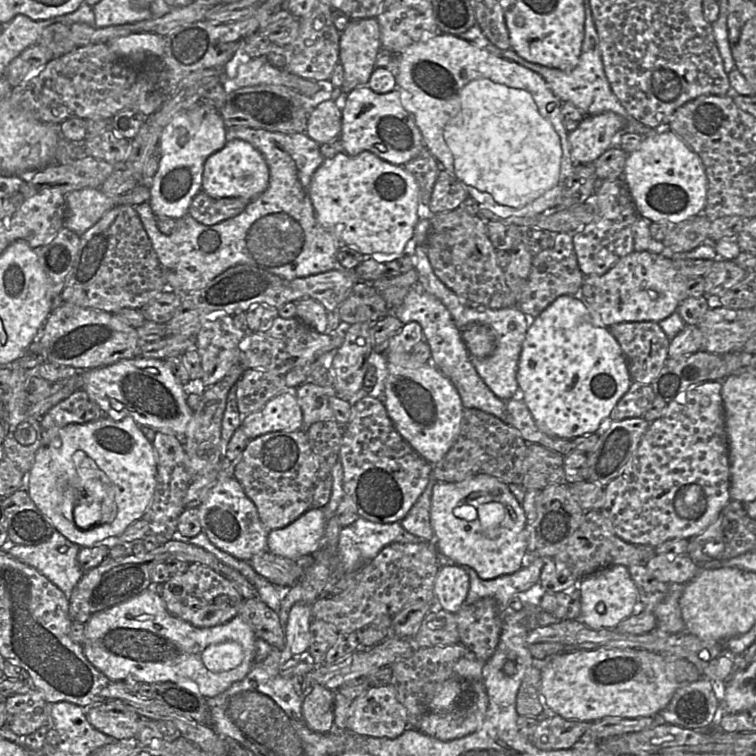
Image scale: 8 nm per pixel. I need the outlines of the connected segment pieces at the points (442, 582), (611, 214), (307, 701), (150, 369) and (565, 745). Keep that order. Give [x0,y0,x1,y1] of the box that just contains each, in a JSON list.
[[434,566,469,614],[573,178,640,276],[302,684,334,733],[36,358,193,445],[528,715,590,750]]

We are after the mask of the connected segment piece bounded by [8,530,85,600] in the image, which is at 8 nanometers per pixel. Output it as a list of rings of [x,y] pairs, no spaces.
[[[55,530],[50,539],[38,545],[14,545],[9,554],[34,567],[63,591],[70,600],[84,571],[78,563],[81,546],[71,542]]]

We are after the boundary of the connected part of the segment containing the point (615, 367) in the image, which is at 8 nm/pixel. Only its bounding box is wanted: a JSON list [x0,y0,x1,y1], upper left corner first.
[516,295,632,439]

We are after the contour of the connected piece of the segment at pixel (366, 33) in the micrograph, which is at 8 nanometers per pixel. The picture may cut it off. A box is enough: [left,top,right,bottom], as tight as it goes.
[339,18,381,93]

